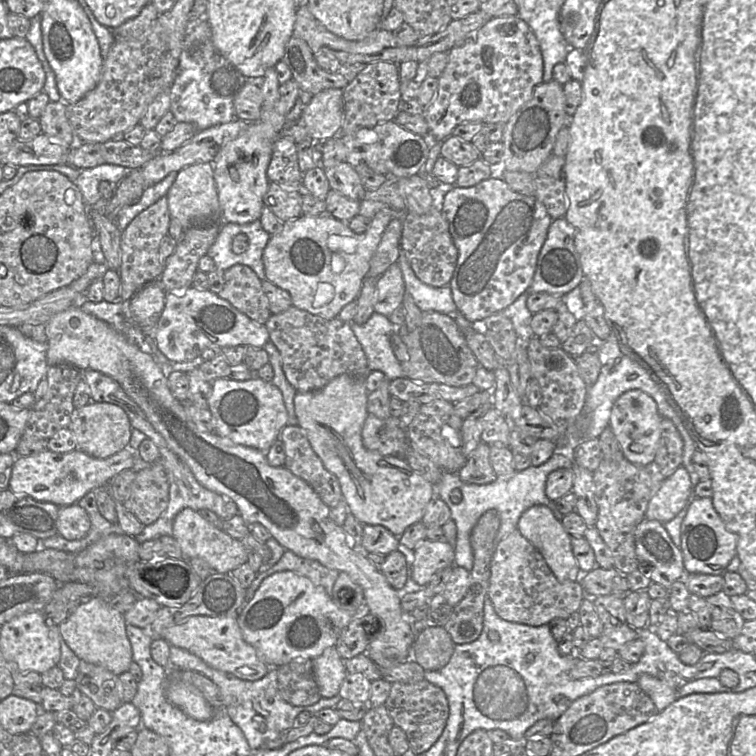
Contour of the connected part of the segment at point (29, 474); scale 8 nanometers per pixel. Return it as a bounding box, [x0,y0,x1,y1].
[8,447,133,507]

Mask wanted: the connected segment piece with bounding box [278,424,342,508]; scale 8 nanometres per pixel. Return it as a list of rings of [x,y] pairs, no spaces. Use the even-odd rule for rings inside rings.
[[[286,425],[279,435],[284,444],[284,466],[307,482],[330,508],[342,499],[338,478],[329,472],[311,447],[304,429],[298,425]]]

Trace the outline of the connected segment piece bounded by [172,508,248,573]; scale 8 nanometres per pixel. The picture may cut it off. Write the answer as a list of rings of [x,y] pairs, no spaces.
[[[182,509],[174,518],[172,537],[180,545],[183,558],[190,560],[200,558],[208,563],[212,571],[230,573],[234,568],[248,561],[248,551],[240,540],[234,539],[221,529],[207,522],[199,512],[191,509]]]

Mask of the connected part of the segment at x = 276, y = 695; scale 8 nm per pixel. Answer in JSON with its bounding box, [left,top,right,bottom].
[169,645,341,751]

